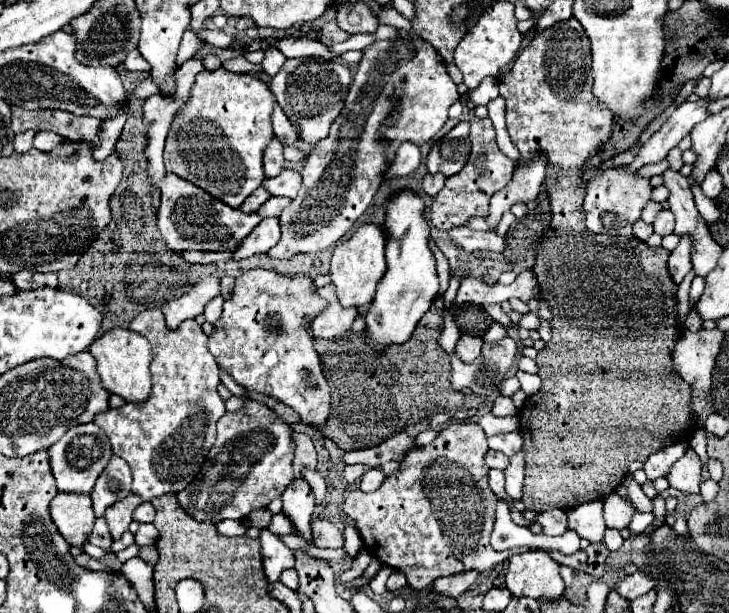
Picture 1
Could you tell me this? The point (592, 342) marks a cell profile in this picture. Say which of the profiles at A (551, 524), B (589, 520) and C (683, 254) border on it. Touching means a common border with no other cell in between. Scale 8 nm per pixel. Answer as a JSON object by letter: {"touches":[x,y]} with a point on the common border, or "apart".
{"A":{"touches":[553,508]},"B":{"touches":[584,503]},"C":{"touches":[669,271]}}

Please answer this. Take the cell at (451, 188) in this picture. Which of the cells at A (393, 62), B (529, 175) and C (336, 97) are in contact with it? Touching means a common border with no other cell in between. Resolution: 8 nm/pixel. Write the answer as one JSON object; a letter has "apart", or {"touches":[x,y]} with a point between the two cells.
{"A":"apart","B":{"touches":[497,191]},"C":"apart"}

